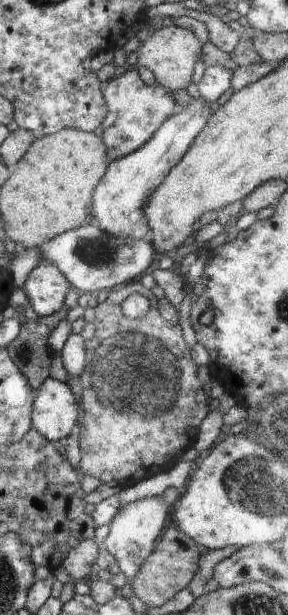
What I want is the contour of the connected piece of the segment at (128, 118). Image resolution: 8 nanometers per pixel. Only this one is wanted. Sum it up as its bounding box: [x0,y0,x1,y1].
[102,67,179,161]

